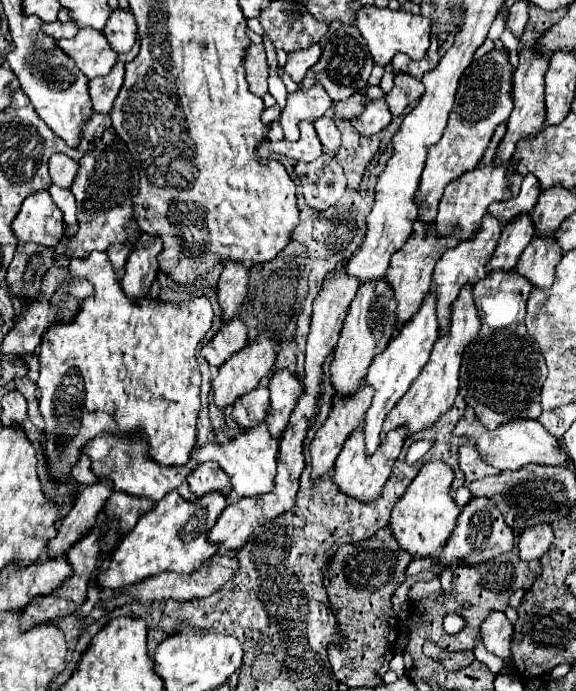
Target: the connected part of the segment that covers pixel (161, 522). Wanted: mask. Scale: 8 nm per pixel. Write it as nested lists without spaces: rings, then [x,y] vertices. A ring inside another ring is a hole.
[[[169,491],[149,513],[141,515],[137,525],[121,539],[111,555],[109,569],[97,577],[97,583],[101,587],[111,587],[113,591],[119,591],[125,585],[139,583],[161,571],[191,573],[199,569],[205,559],[219,551],[215,543],[209,543],[207,535],[209,527],[217,523],[217,515],[221,515],[227,503],[229,497],[217,495],[217,491],[195,499],[195,503],[187,503],[187,499],[181,499],[177,491]]]

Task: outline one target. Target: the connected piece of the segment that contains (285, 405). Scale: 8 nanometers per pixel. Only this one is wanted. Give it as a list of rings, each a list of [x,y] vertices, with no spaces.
[[[277,369],[267,383],[271,391],[271,405],[265,417],[271,435],[281,435],[289,423],[289,415],[295,409],[297,397],[303,393],[303,385],[289,369]]]

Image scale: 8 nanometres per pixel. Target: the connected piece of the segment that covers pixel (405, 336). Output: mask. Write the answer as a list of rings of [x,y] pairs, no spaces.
[[[431,287],[431,291],[425,295],[419,311],[397,329],[397,335],[393,335],[393,339],[389,341],[389,345],[385,347],[385,351],[381,355],[377,355],[377,359],[373,359],[369,373],[365,377],[365,381],[375,389],[373,395],[373,403],[365,415],[365,443],[367,443],[367,453],[373,453],[379,445],[379,433],[381,433],[381,425],[385,421],[385,415],[393,409],[393,405],[405,395],[405,391],[409,389],[409,385],[413,383],[413,379],[419,375],[419,371],[425,367],[425,363],[429,361],[431,355],[431,347],[437,339],[437,291],[435,287]]]

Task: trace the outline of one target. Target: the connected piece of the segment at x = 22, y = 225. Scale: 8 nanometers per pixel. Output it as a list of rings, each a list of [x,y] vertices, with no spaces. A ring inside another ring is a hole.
[[[37,191],[23,201],[11,227],[19,241],[53,247],[63,233],[63,213],[53,203],[49,191]]]

